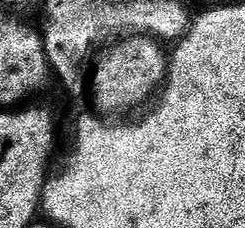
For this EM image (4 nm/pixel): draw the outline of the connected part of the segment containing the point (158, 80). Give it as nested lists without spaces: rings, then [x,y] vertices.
[[[127,36],[122,40],[124,42],[112,41],[106,47],[107,54],[100,56],[99,63],[96,66],[94,63],[89,74],[89,94],[91,90],[94,109],[103,116],[127,116],[138,106],[146,107],[167,81],[169,54],[158,41],[147,36]]]

